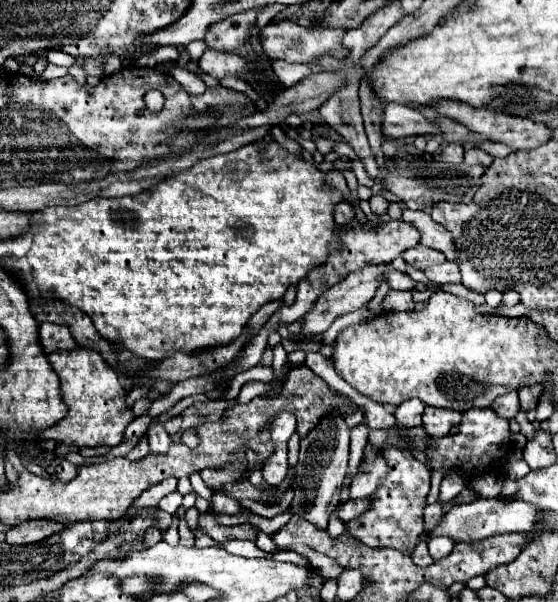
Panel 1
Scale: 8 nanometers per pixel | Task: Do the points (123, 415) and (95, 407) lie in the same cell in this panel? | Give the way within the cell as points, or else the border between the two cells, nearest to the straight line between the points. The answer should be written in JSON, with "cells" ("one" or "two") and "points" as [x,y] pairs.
{"cells":"one","points":[[109,416]]}

